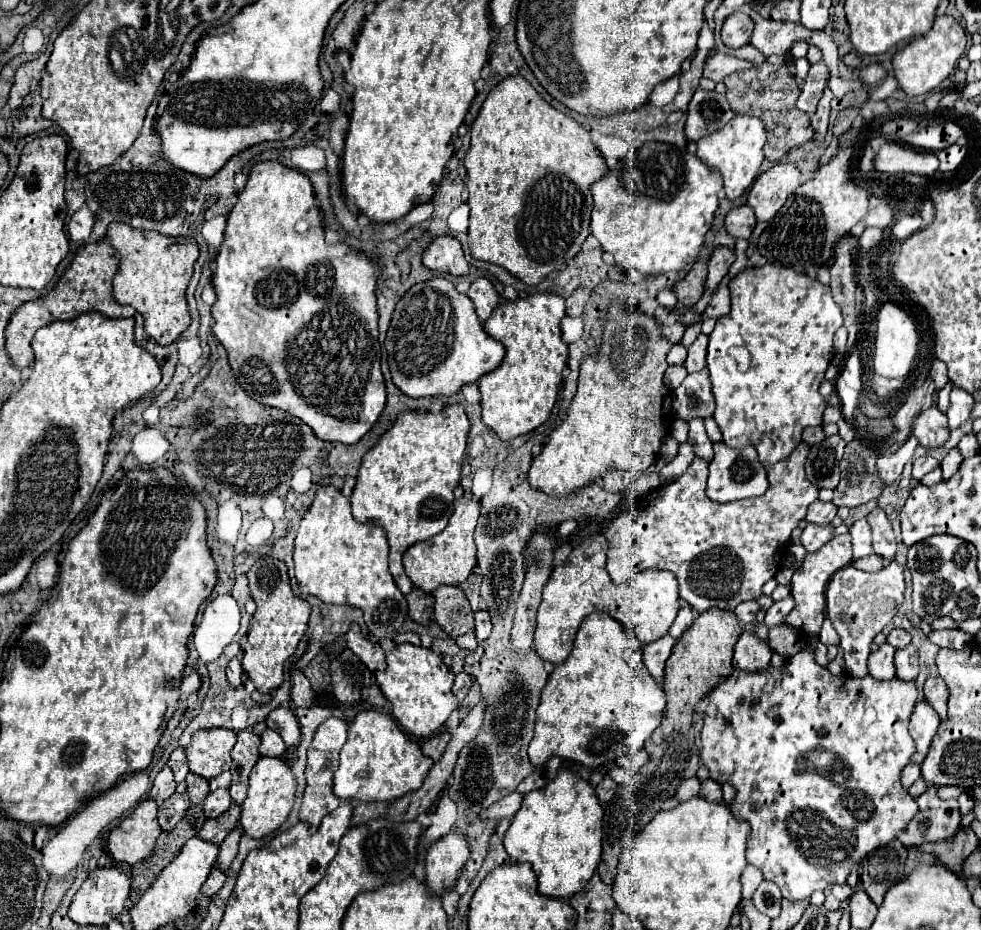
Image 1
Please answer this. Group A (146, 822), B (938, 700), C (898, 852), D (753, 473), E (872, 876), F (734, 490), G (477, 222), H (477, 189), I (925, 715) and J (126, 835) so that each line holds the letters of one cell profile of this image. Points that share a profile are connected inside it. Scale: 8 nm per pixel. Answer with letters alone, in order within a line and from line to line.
A J
B
C E
D F
G H
I

